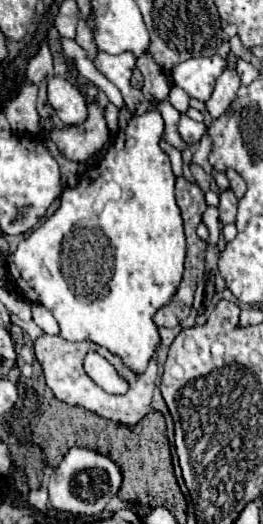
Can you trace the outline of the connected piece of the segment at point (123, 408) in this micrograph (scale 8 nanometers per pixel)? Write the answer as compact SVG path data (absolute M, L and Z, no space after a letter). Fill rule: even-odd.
M41 334L35 340L35 356L37 356L37 360L39 360L41 368L43 368L43 376L45 376L47 386L51 388L51 392L55 394L55 398L61 400L61 402L65 402L65 404L83 406L89 412L93 412L93 414L97 414L101 418L107 418L111 422L123 424L123 426L135 426L137 422L141 422L141 418L145 414L151 412L151 396L153 396L155 378L157 378L157 360L155 358L149 362L149 366L147 366L145 372L137 374L137 372L129 370L119 356L111 354L107 348L103 348L99 344L93 344L93 342L67 342L61 336L49 336L49 334ZM91 350L103 354L119 370L119 374L129 382L129 390L123 396L111 396L107 392L103 392L85 374L85 370L83 370L83 358Z

